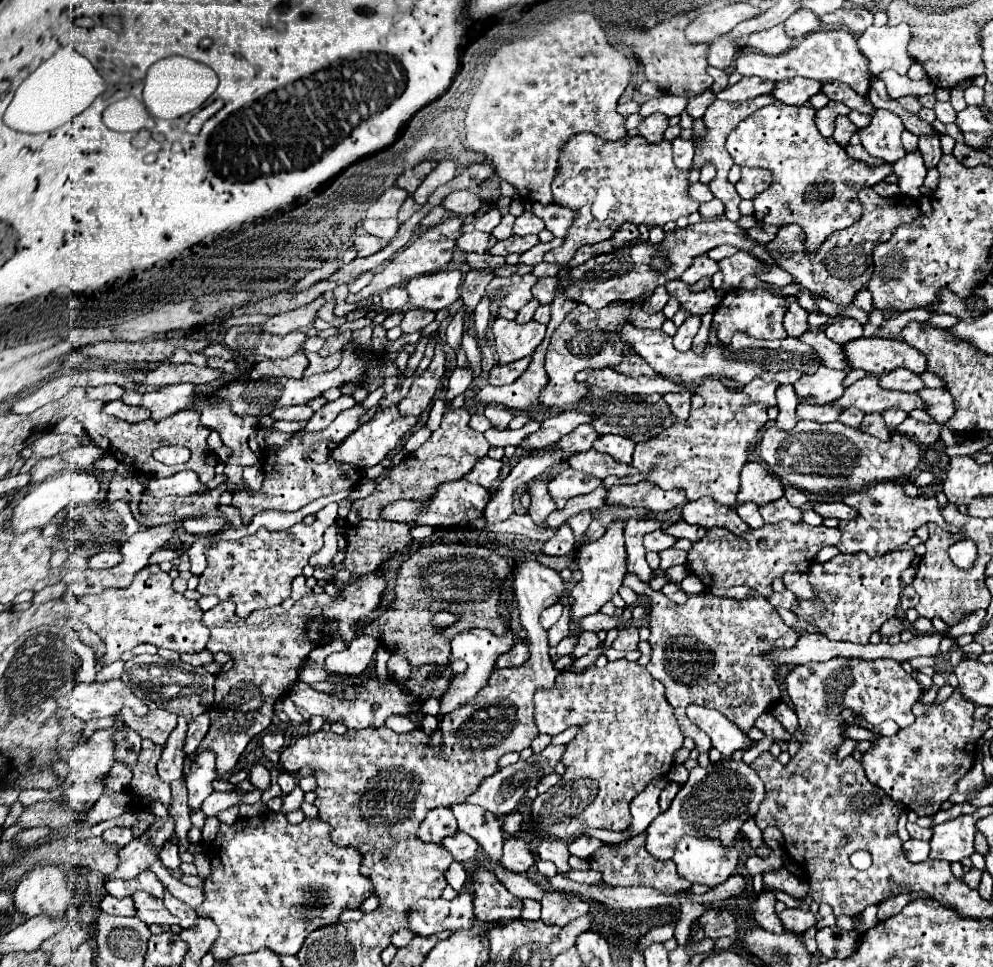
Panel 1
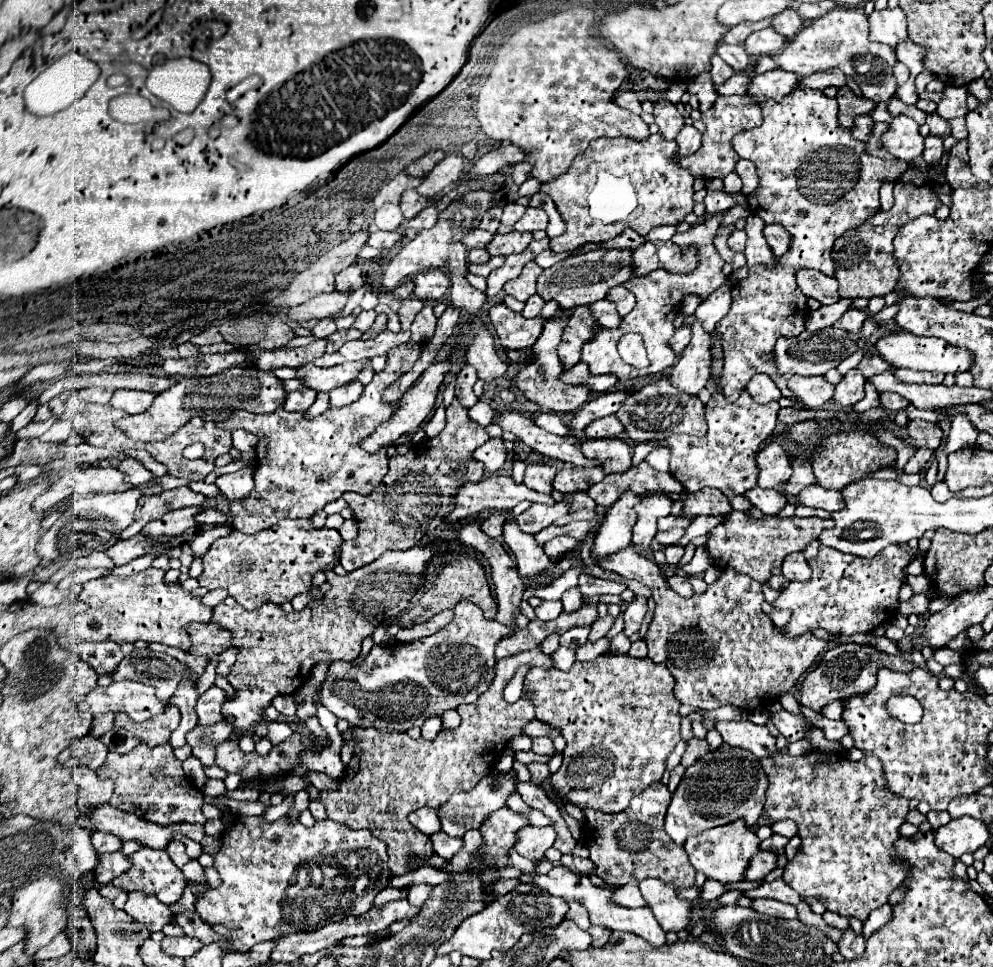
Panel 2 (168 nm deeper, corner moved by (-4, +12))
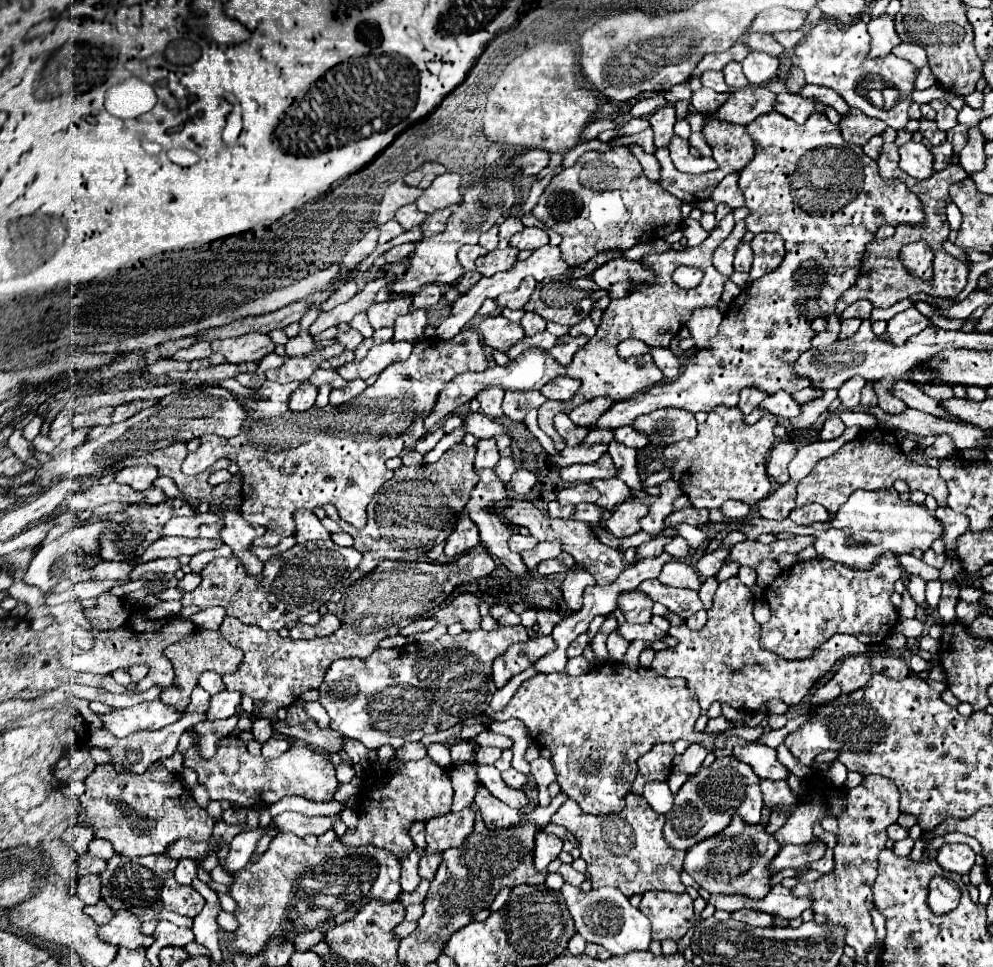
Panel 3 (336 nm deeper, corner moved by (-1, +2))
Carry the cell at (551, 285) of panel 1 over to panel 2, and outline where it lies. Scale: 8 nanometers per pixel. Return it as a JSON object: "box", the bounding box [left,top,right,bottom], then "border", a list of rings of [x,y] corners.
{"box":[537,250,633,308],"border":[[[597,250],[589,254],[577,254],[557,262],[551,268],[545,268],[537,278],[537,294],[543,300],[557,300],[563,308],[575,308],[603,300],[611,288],[631,280],[633,274],[631,250]]]}

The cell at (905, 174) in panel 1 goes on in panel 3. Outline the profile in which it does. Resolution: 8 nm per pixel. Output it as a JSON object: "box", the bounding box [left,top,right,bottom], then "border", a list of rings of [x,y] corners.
{"box":[930,142,952,170],"border":[[[950,142],[930,148],[930,152],[934,154],[934,168],[936,170],[944,170],[944,166],[948,166],[952,162],[952,144]]]}

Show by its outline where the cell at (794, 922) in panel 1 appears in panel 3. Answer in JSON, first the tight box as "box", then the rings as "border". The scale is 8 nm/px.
{"box":[732,910,774,926],"border":[[[740,910],[732,914],[732,920],[744,922],[748,926],[772,926],[774,924],[774,916],[766,914],[766,912],[756,912],[756,910]]]}

